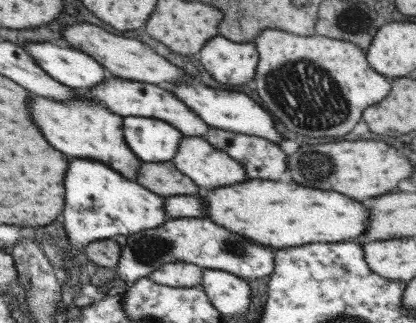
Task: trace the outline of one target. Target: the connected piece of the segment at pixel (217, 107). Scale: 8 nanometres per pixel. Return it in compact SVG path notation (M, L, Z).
M177 83L177 85L173 85L171 91L193 113L197 113L207 125L221 127L225 131L239 131L239 133L245 133L245 135L257 135L257 137L265 137L273 143L281 143L281 135L275 131L271 115L263 107L259 107L251 97L247 97L243 93L221 91L221 89L211 89L211 87L205 87L205 85L189 85L189 83Z

